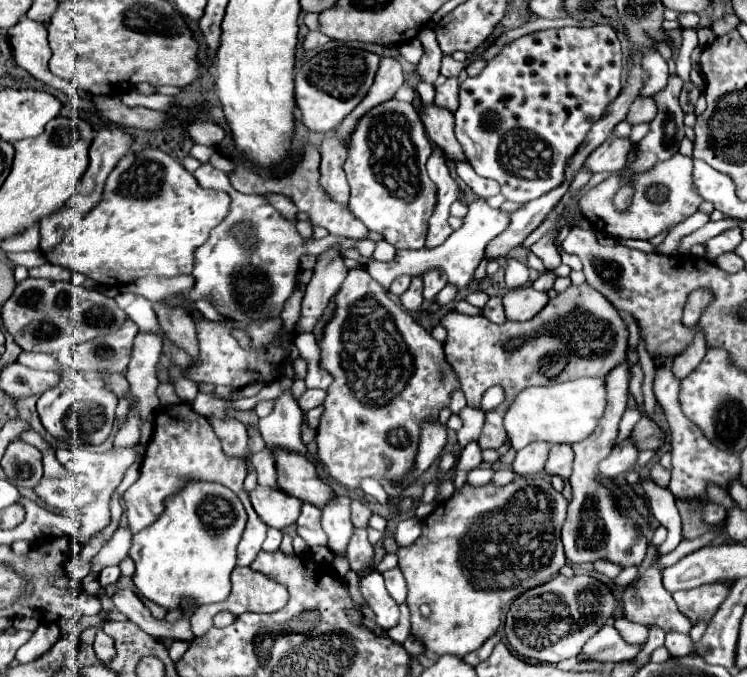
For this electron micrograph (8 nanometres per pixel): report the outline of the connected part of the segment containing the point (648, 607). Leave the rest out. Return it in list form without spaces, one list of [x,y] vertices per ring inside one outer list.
[[[705,534],[705,536],[697,538],[697,540],[683,540],[673,552],[669,552],[669,554],[657,558],[633,584],[629,584],[629,586],[625,588],[623,600],[621,600],[623,616],[625,616],[627,620],[635,622],[635,624],[659,626],[659,628],[663,628],[665,632],[683,632],[683,634],[687,634],[687,632],[691,630],[691,624],[689,624],[689,620],[677,610],[677,604],[675,604],[673,596],[663,588],[663,584],[661,584],[661,572],[663,572],[663,568],[667,568],[667,566],[675,564],[677,560],[681,560],[687,552],[695,552],[697,548],[703,548],[703,546],[709,544],[713,538],[715,538],[715,534]]]

